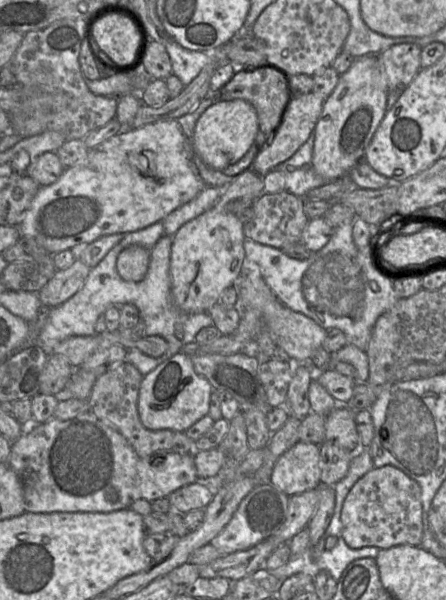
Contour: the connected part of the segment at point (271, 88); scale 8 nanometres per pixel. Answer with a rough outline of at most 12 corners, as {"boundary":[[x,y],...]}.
{"boundary":[[274,69],[234,75],[220,100],[243,99],[268,135],[286,100],[284,77]]}

